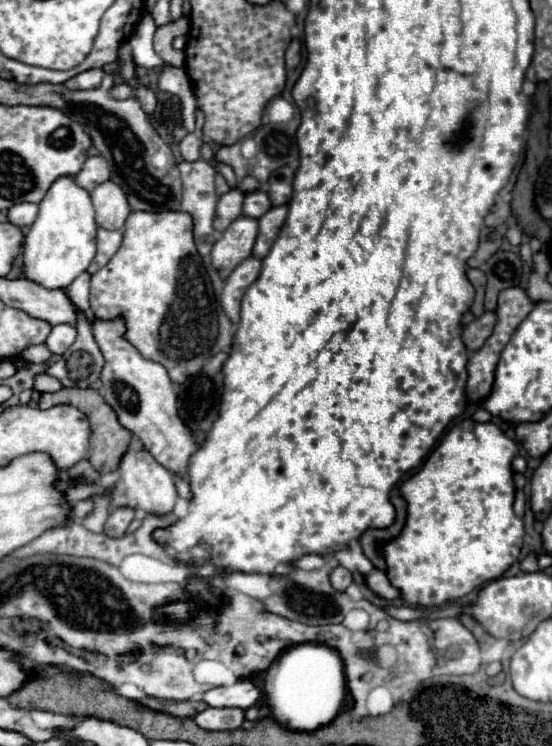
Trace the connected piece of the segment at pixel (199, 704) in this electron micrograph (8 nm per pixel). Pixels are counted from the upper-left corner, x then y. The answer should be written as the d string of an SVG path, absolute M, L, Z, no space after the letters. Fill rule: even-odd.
M181 701L181 703L167 703L163 709L175 717L193 717L197 711L203 711L207 705L203 701Z

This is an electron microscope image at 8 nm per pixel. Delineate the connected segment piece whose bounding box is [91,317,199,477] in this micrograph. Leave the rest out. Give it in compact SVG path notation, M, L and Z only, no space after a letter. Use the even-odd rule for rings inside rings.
M121 317L111 321L97 319L91 331L105 357L105 367L101 371L101 395L117 413L121 425L133 434L131 449L137 452L145 447L173 475L187 477L189 457L193 455L193 451L197 451L199 443L195 441L193 431L181 421L177 413L177 393L165 367L155 361L143 359L129 341L121 339L121 335L125 333Z

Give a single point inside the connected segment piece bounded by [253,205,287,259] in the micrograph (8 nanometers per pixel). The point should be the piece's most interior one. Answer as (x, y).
(269, 225)

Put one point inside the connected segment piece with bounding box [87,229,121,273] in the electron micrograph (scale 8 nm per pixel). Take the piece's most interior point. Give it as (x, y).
(108, 242)

